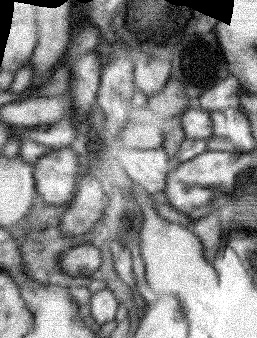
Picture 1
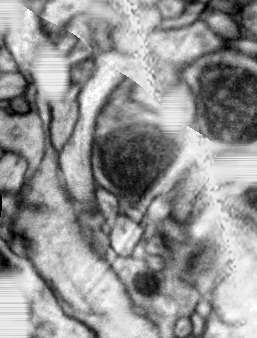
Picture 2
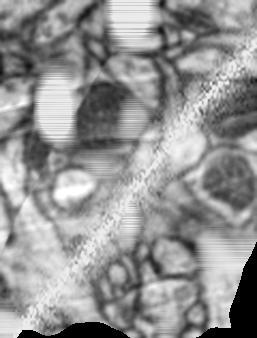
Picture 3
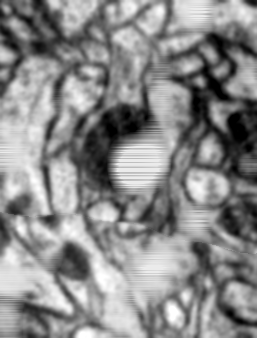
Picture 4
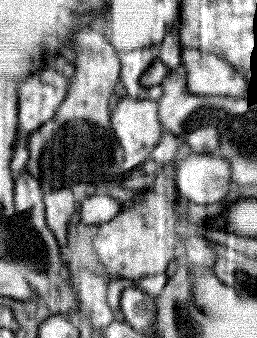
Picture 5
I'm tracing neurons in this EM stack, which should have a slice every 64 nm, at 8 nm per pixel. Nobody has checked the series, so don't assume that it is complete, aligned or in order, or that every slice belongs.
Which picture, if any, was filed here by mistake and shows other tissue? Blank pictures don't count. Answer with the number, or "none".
none

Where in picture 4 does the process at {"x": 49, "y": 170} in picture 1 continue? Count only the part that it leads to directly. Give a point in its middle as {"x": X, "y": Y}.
{"x": 84, "y": 88}

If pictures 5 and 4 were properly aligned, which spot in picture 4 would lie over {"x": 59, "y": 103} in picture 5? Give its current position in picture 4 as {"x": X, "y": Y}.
{"x": 103, "y": 92}

